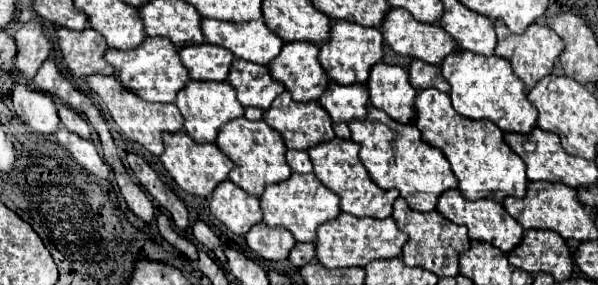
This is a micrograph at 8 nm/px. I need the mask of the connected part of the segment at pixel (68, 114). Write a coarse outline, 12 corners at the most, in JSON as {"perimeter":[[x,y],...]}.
{"perimeter":[[58,105],[60,121],[80,137],[90,137],[90,127],[68,105]]}

